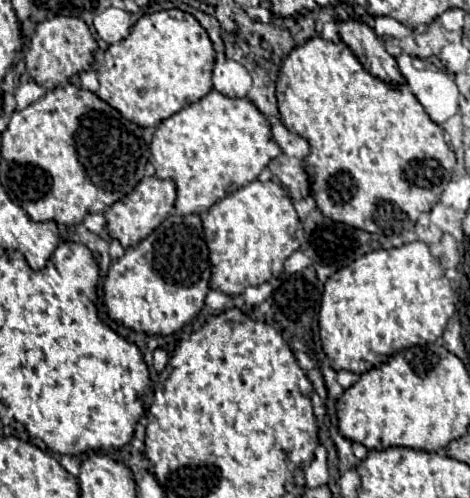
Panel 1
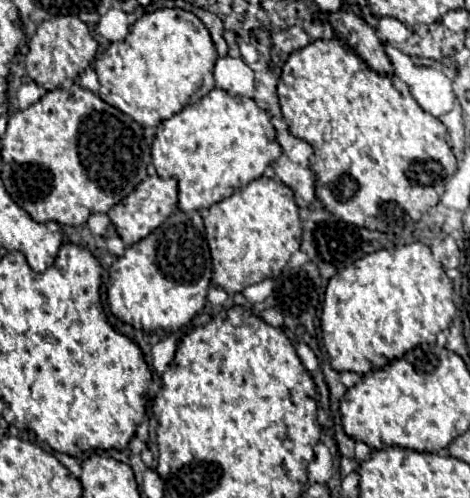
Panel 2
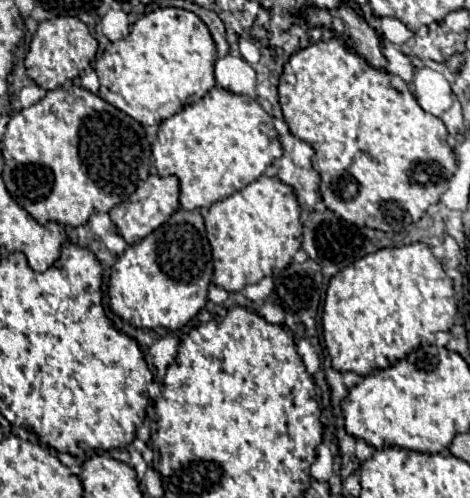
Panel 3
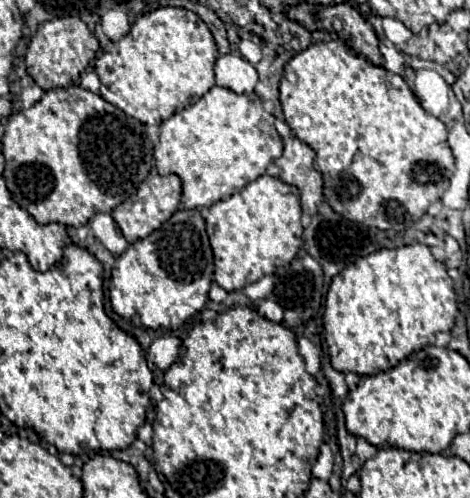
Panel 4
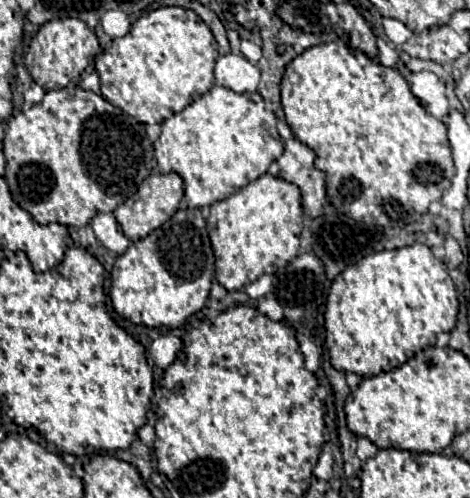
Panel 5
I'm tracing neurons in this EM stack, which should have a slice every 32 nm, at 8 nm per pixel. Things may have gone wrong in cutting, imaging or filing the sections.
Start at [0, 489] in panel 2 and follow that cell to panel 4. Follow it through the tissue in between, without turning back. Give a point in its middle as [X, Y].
[25, 493]

